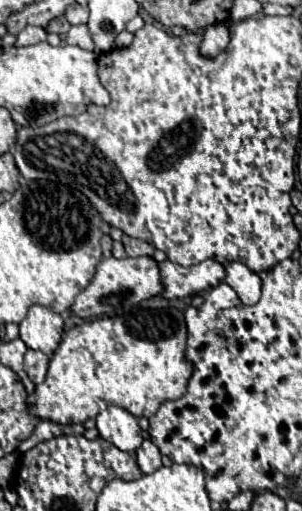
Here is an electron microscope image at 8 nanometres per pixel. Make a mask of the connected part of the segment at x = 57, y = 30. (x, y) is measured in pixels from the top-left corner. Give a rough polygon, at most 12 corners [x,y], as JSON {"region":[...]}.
{"region":[[64,16],[54,18],[44,30],[66,34],[70,28]]}

